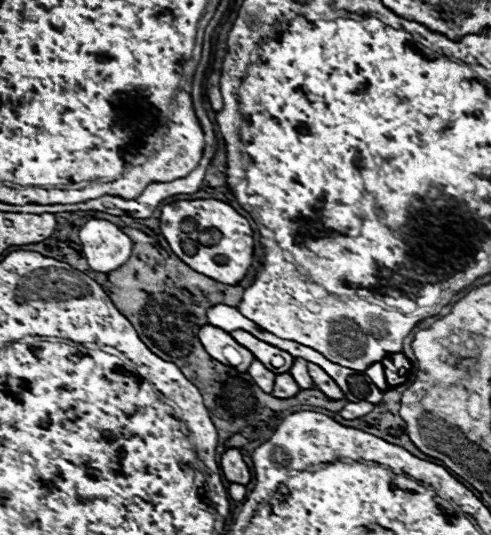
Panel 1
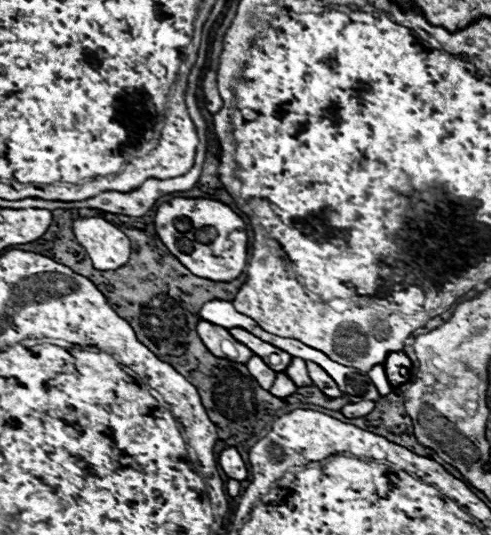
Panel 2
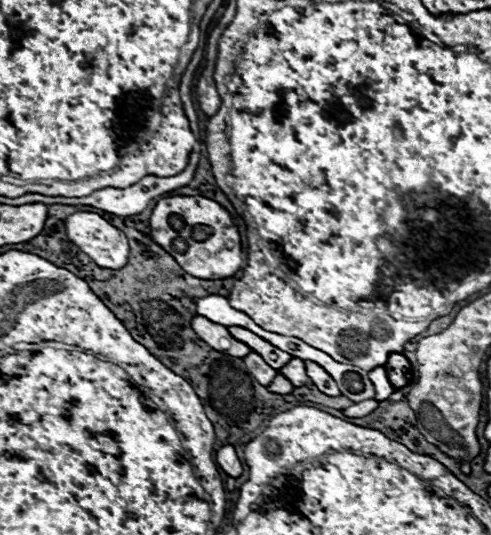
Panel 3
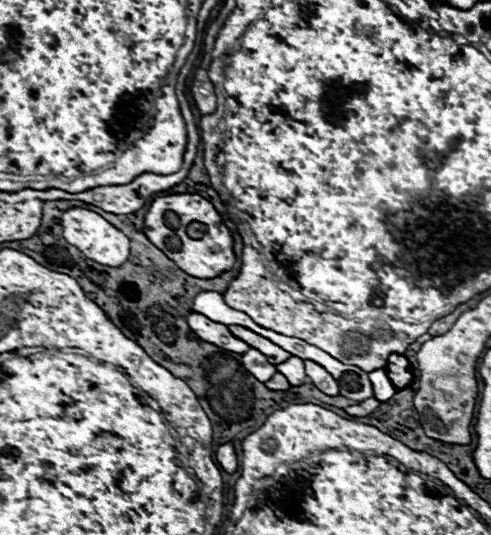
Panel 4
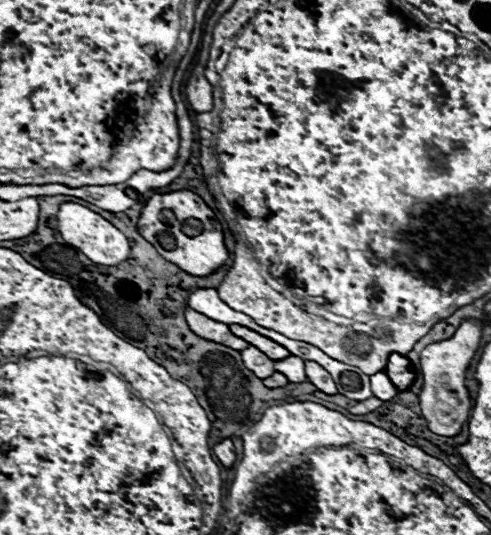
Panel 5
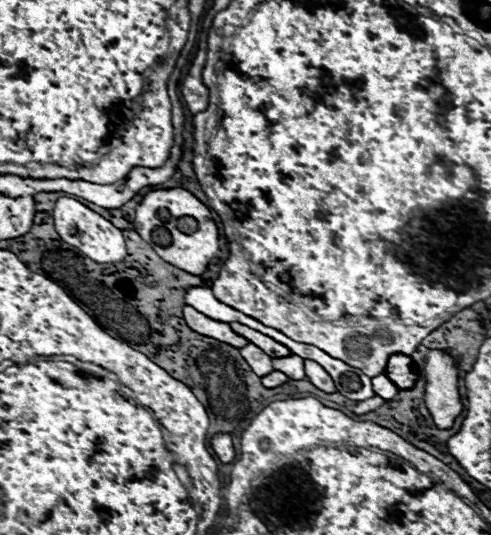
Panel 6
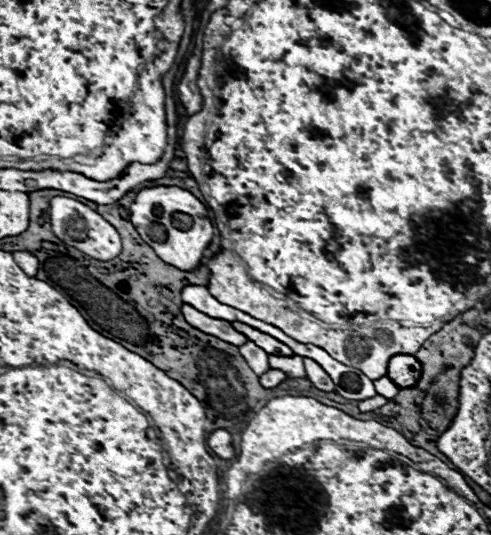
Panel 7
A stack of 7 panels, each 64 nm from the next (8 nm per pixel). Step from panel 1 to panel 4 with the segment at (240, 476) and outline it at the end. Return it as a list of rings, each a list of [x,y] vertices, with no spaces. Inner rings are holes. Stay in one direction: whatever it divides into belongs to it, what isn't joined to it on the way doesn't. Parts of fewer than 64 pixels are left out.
[[[226,442],[226,444],[220,444],[216,448],[216,460],[218,464],[226,470],[226,472],[236,472],[238,468],[238,458],[236,458],[236,452],[234,452],[234,446],[232,442]]]

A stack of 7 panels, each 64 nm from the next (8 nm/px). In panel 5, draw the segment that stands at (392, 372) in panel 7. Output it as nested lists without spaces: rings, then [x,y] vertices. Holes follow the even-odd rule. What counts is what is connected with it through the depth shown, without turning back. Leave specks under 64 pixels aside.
[[[392,354],[392,358],[388,358],[388,366],[384,368],[384,372],[388,374],[388,378],[392,378],[392,382],[394,382],[394,386],[398,386],[398,390],[408,390],[412,386],[412,382],[416,380],[412,362],[402,354]]]

